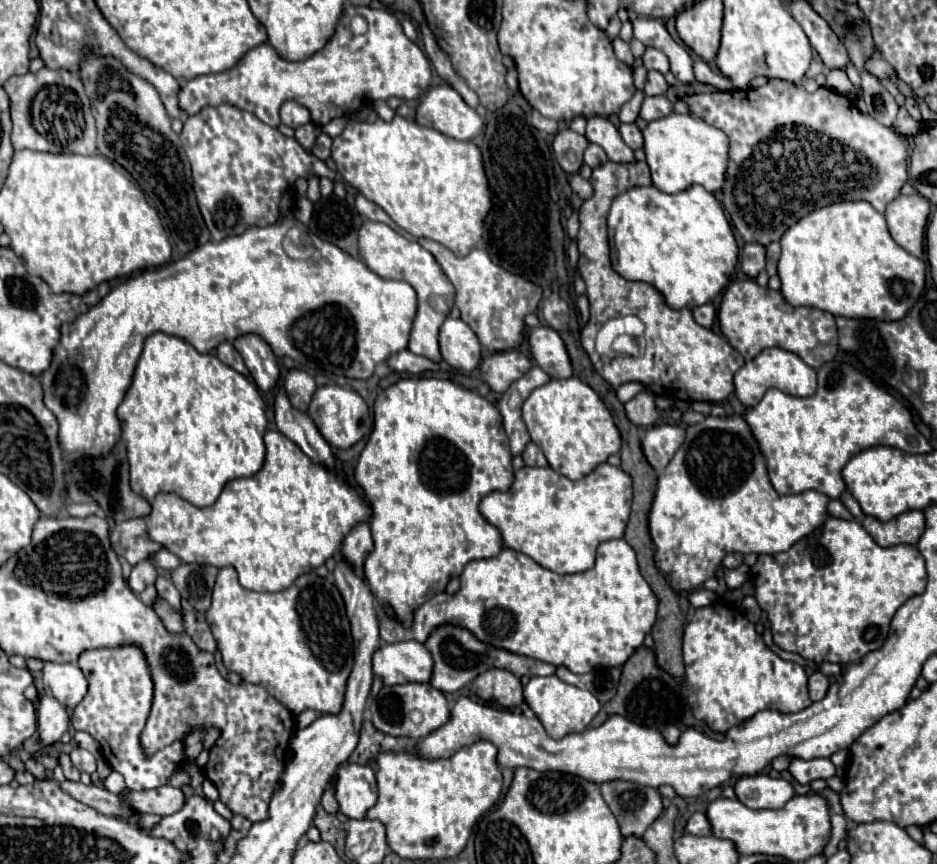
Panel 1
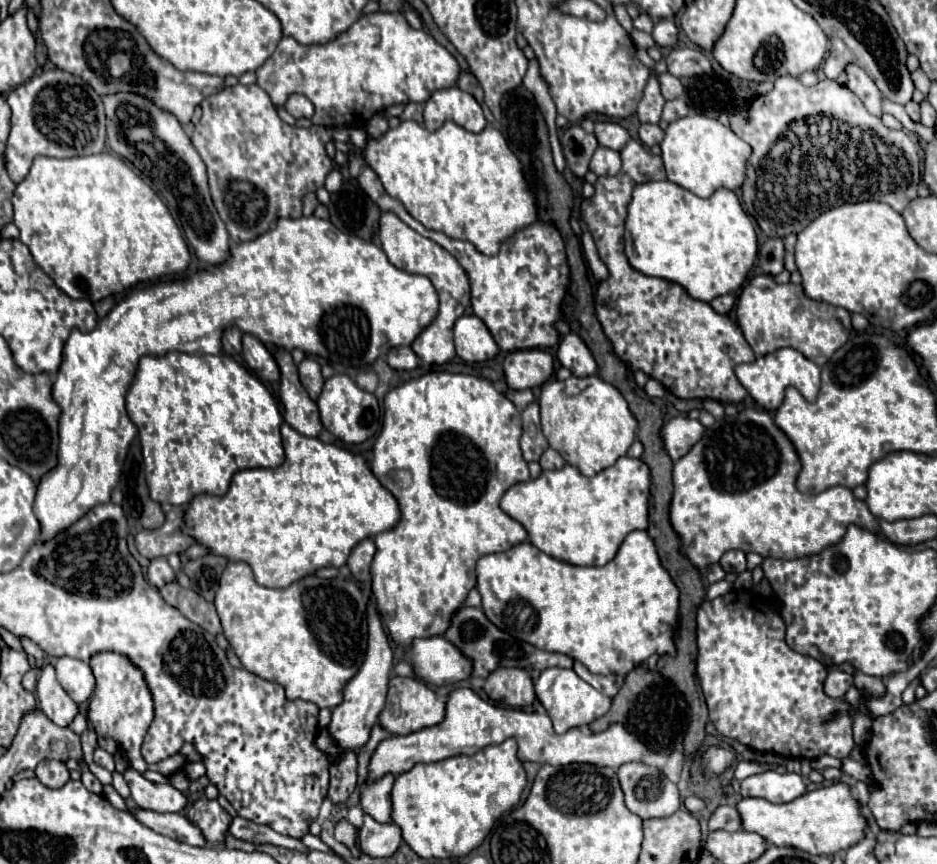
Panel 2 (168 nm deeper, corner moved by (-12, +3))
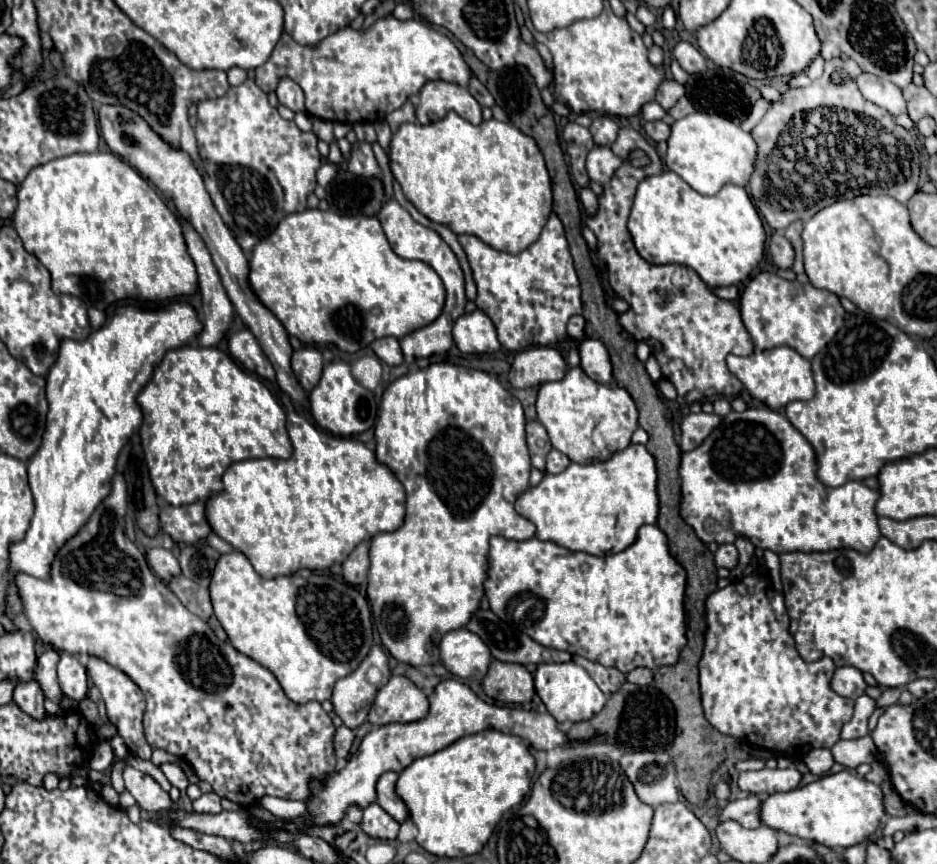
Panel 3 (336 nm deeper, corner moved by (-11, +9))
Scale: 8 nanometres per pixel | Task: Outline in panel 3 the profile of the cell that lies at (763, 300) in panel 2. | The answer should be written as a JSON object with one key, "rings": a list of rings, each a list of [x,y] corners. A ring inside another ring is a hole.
{"rings":[[[760,272],[746,284],[740,298],[740,312],[756,348],[790,346],[808,360],[834,338],[846,314],[836,294],[814,288],[812,284],[800,284],[798,280],[788,282],[776,272]]]}

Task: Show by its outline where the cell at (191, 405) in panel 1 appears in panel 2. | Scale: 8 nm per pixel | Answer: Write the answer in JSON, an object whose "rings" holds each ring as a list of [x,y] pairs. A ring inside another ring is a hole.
{"rings":[[[167,352],[165,356],[143,356],[141,362],[139,362],[137,376],[135,376],[135,380],[133,380],[133,384],[131,384],[129,392],[127,392],[127,414],[129,414],[131,422],[137,426],[137,430],[139,430],[139,441],[147,486],[149,486],[151,498],[155,502],[159,502],[159,504],[169,502],[173,506],[181,506],[181,504],[187,504],[193,496],[203,494],[203,492],[205,494],[213,494],[213,496],[225,496],[235,472],[247,470],[247,468],[277,468],[285,460],[280,434],[283,417],[279,412],[277,400],[272,394],[269,394],[269,390],[253,372],[249,372],[243,364],[239,364],[233,356],[227,356],[227,354],[207,356],[207,354]]]}

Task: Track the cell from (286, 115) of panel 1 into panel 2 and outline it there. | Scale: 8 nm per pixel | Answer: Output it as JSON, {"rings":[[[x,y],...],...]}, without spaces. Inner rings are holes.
{"rings":[[[291,94],[287,104],[285,104],[285,110],[293,116],[293,118],[311,118],[315,108],[311,104],[309,98],[305,98],[303,94]]]}

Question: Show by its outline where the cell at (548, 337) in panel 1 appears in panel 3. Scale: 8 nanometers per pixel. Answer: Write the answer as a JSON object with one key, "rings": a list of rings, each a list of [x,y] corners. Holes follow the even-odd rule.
{"rings":[[[584,340],[580,344],[580,366],[596,382],[612,380],[612,364],[606,346],[600,340]]]}

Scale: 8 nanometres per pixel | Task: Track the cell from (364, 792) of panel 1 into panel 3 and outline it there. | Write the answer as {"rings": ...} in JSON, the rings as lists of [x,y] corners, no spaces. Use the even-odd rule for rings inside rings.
{"rings":[[[386,772],[380,776],[378,780],[378,804],[396,820],[396,822],[406,822],[408,820],[408,808],[404,804],[404,800],[396,794],[394,786],[396,786],[398,774],[396,772]]]}

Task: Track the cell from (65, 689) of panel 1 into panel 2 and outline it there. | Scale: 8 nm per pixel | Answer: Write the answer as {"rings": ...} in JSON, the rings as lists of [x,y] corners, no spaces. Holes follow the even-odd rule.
{"rings":[[[57,658],[55,672],[57,680],[61,682],[61,686],[71,696],[73,702],[83,704],[89,700],[95,688],[95,676],[87,662],[77,658]]]}

